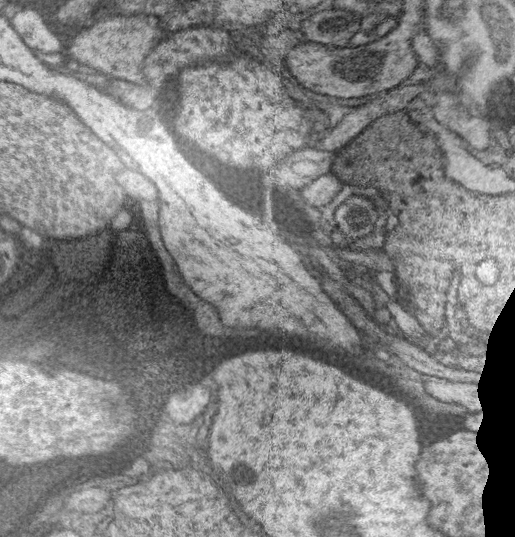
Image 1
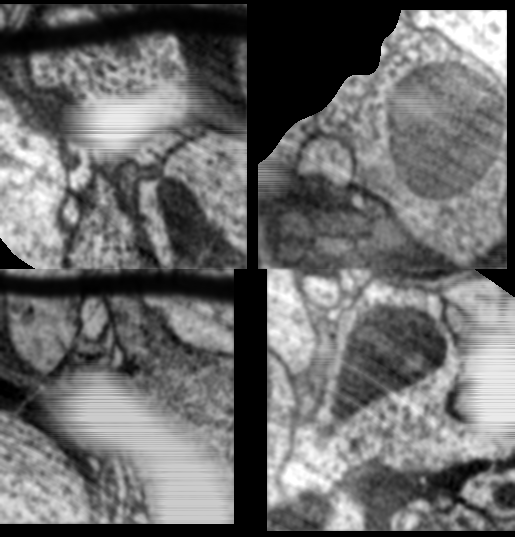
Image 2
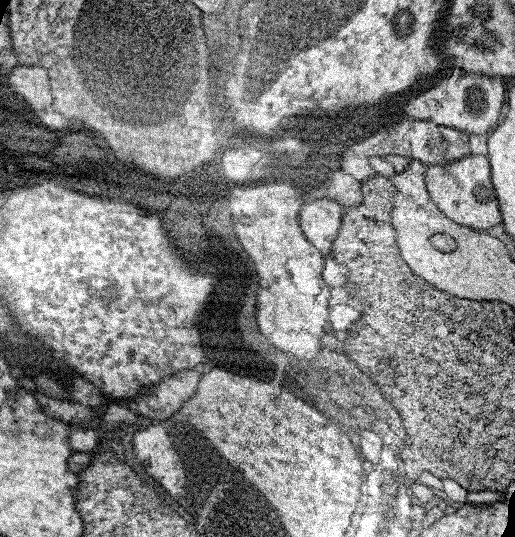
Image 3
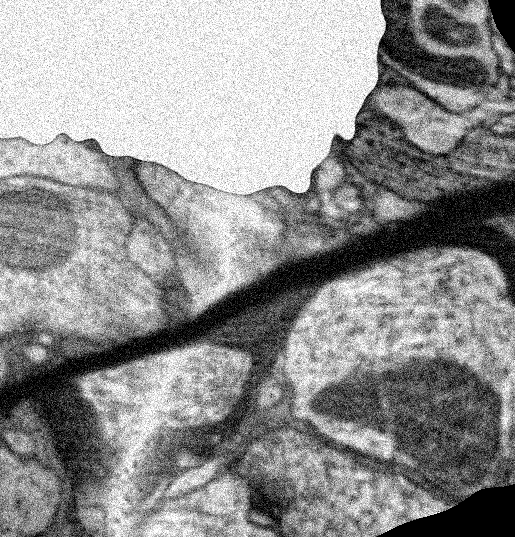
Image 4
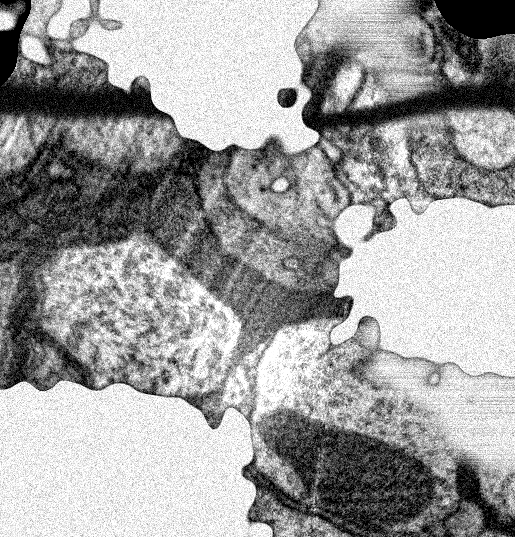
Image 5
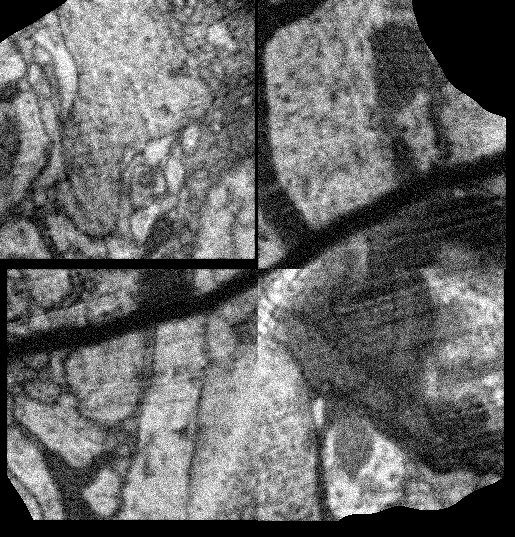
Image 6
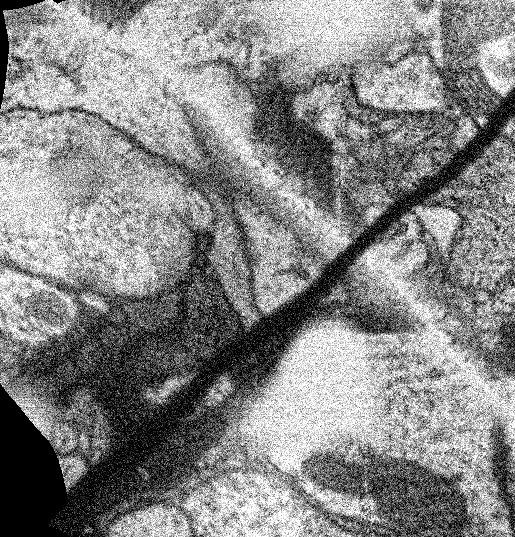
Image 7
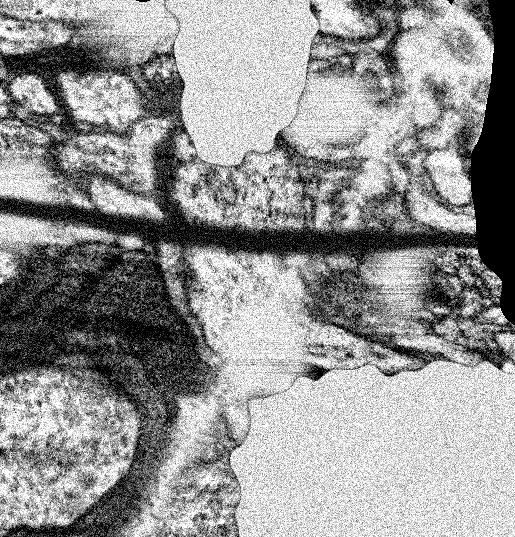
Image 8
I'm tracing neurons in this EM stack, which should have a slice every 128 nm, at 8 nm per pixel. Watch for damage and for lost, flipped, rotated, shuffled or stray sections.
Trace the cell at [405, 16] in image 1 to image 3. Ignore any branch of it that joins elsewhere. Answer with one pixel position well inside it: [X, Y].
[466, 196]

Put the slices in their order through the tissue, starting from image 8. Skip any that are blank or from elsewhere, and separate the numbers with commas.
8, 1, 6, 7, 4, 5, 2, 3

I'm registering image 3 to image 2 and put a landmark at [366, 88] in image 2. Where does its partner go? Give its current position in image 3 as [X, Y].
[52, 23]

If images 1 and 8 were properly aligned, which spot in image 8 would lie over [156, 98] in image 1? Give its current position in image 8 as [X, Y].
[165, 178]

